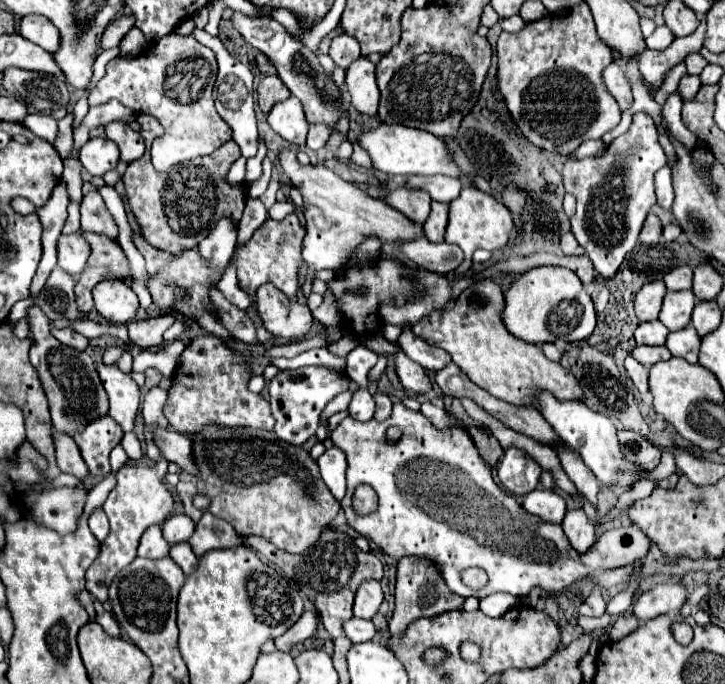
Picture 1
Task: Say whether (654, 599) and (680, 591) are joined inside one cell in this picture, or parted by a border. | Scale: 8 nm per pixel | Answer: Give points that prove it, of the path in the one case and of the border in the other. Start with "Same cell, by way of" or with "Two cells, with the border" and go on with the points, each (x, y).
Same cell, by way of (666, 592)

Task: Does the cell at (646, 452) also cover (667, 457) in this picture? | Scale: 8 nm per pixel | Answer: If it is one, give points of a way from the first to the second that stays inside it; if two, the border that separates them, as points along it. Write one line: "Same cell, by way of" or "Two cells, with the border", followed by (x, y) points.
Two cells, with the border (645, 470), (652, 472), (660, 464), (660, 459), (663, 453)

